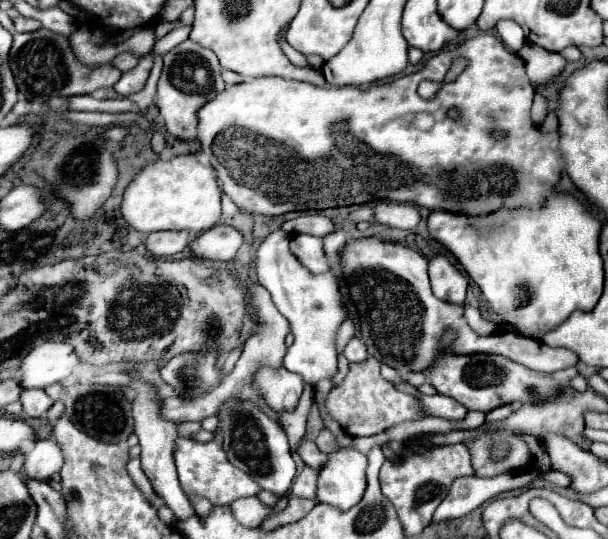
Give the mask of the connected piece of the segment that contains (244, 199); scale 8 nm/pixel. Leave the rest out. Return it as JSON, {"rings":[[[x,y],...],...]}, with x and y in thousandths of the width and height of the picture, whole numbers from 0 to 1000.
{"rings":[[[355,314],[365,336],[365,354],[401,391],[431,395],[431,399],[464,399],[464,380],[451,380],[451,373],[438,373],[431,358],[418,358],[418,351],[405,351],[405,343],[391,343],[372,314]]]}

